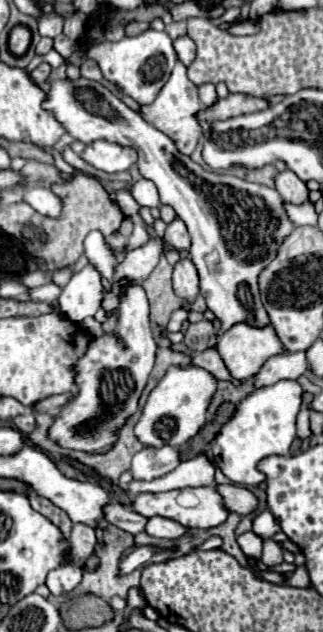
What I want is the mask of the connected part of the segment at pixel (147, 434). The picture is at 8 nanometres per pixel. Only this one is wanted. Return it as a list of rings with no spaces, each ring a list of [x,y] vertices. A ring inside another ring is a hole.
[[[170,367],[164,379],[152,389],[134,435],[148,447],[182,447],[206,423],[206,409],[216,391],[216,379],[202,367]]]

